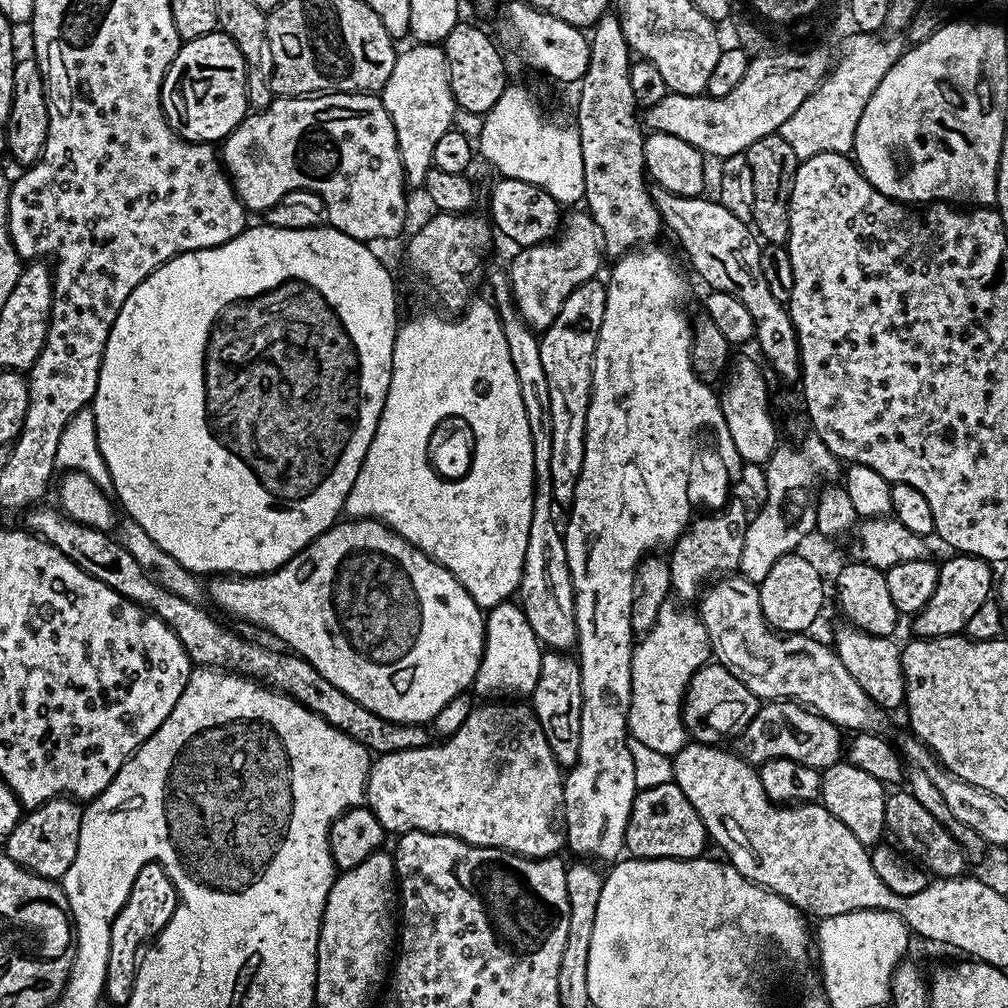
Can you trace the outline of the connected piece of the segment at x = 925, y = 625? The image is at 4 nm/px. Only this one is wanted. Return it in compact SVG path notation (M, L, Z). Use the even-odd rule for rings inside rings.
M953 555L953 560L939 565L940 581L926 606L915 613L915 635L920 638L954 636L965 631L968 621L994 592L994 568L989 561L977 556ZM993 568L993 572L992 572Z

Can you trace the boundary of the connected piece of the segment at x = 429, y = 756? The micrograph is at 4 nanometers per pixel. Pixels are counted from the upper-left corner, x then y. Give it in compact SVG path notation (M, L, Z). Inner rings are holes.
M484 702L480 708L473 707L470 718L466 718L466 722L462 722L462 730L458 730L453 736L447 737L443 742L433 742L426 745L425 748L411 748L410 750L398 750L397 752L381 752L371 761L368 770L368 787L366 789L366 804L372 809L372 812L378 818L378 822L384 828L385 833L403 834L405 832L440 832L444 836L457 836L459 840L464 840L467 844L474 846L482 846L483 848L502 848L505 852L516 852L519 856L530 856L539 858L541 856L554 856L559 853L566 844L566 829L564 826L564 776L562 775L562 766L554 758L554 754L550 750L550 742L546 742L546 734L542 730L542 726L538 722L536 713L532 711L527 703L524 704L490 704L494 702Z

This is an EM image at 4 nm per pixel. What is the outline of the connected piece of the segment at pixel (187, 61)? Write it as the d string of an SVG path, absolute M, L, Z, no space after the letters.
M215 31L202 34L202 38L183 41L162 82L160 105L168 124L184 140L193 142L222 142L249 115L248 106L248 63L234 38L225 32Z

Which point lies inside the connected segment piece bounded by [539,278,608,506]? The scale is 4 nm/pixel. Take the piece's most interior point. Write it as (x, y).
(567, 345)

